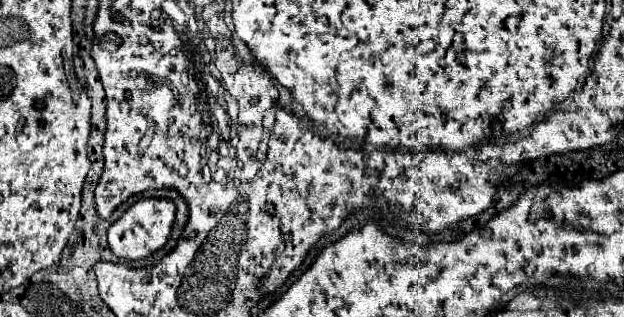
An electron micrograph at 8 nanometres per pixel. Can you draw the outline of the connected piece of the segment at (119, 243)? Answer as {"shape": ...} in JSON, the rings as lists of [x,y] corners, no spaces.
{"shape":[[[141,199],[135,205],[131,205],[107,231],[109,249],[113,255],[121,259],[143,259],[161,249],[169,235],[171,225],[175,221],[175,205],[167,199]]]}

